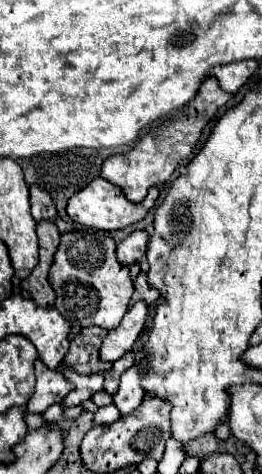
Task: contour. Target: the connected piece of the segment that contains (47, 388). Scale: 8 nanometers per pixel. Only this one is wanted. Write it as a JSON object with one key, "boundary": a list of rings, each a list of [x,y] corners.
{"boundary":[[[40,359],[35,361],[35,394],[27,402],[29,412],[43,414],[49,406],[61,404],[63,398],[73,390],[71,382],[59,372],[47,368]]]}

